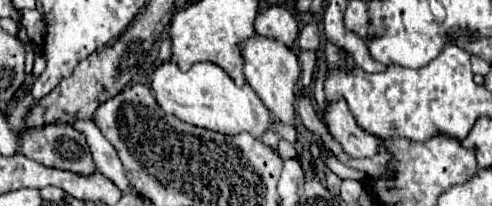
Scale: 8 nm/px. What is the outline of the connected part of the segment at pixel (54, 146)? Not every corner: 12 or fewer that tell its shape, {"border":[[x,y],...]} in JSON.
{"border":[[72,125],[28,129],[22,155],[78,175],[96,171]]}

